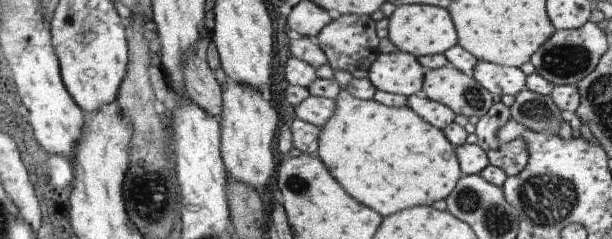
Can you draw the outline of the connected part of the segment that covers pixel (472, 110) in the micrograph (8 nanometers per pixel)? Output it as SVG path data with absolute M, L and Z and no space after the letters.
M450 64L428 70L423 81L420 94L450 107L456 115L481 117L494 104L490 91Z

